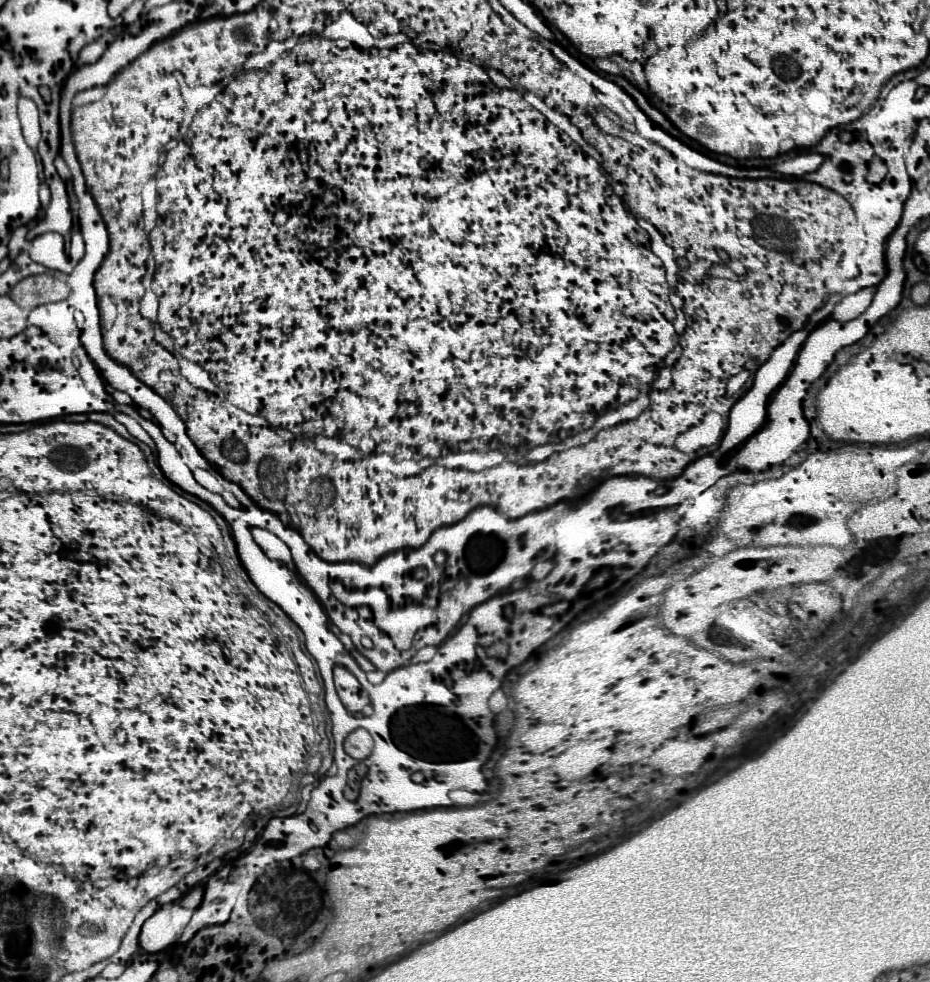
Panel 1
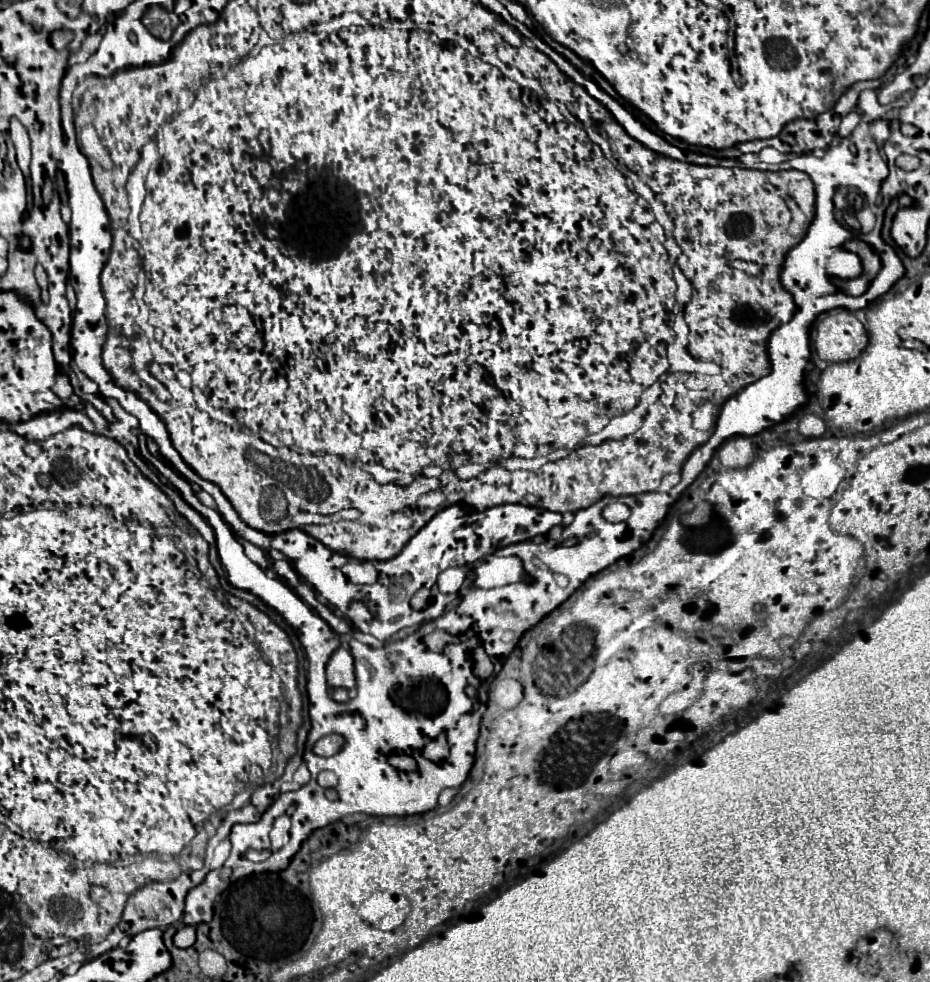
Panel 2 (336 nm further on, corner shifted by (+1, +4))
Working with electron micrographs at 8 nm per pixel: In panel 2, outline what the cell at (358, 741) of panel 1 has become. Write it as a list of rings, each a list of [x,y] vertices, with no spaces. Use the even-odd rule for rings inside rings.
[[[330,734],[330,736],[320,738],[320,740],[312,746],[312,752],[318,754],[318,756],[332,756],[332,754],[336,754],[336,752],[342,748],[342,744],[344,744],[344,740],[342,740],[340,736]]]

